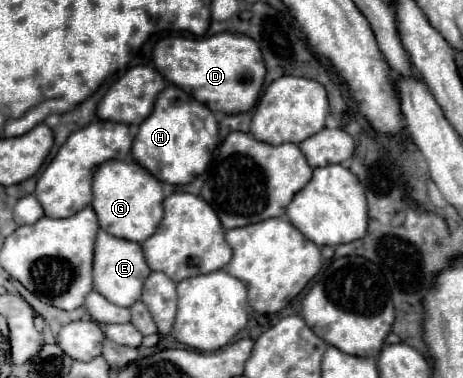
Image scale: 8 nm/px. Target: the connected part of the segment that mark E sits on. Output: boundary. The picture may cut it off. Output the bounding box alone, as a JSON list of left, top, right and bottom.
[93,231,151,307]

